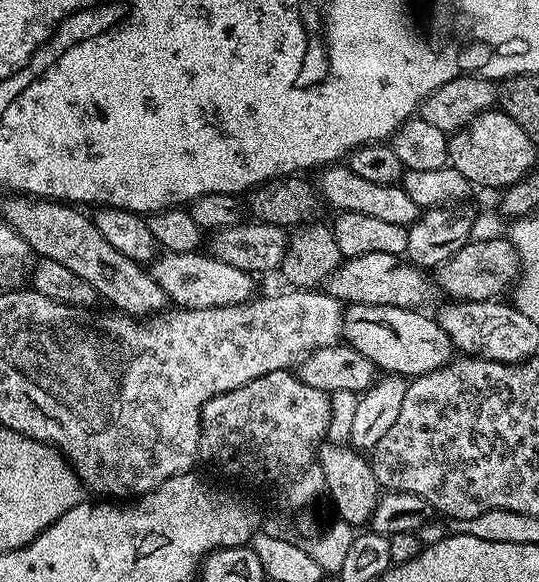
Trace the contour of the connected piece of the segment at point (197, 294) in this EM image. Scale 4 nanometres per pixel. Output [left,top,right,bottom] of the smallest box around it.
[151,252,253,310]

